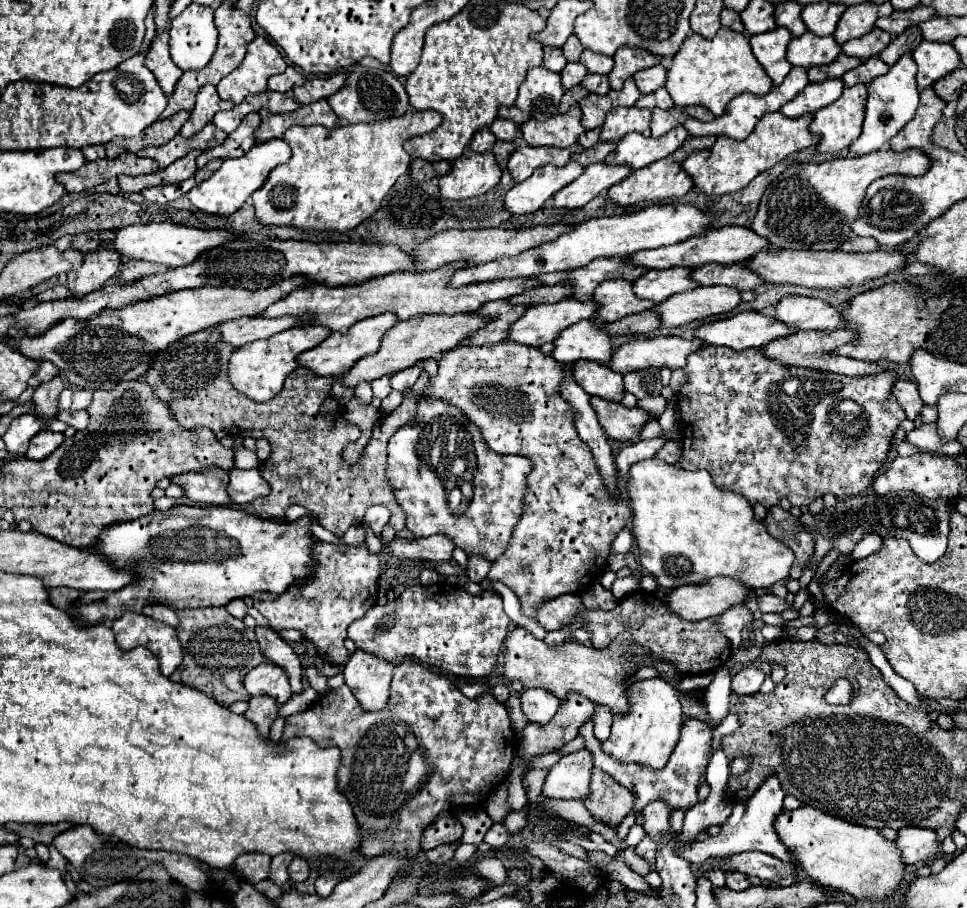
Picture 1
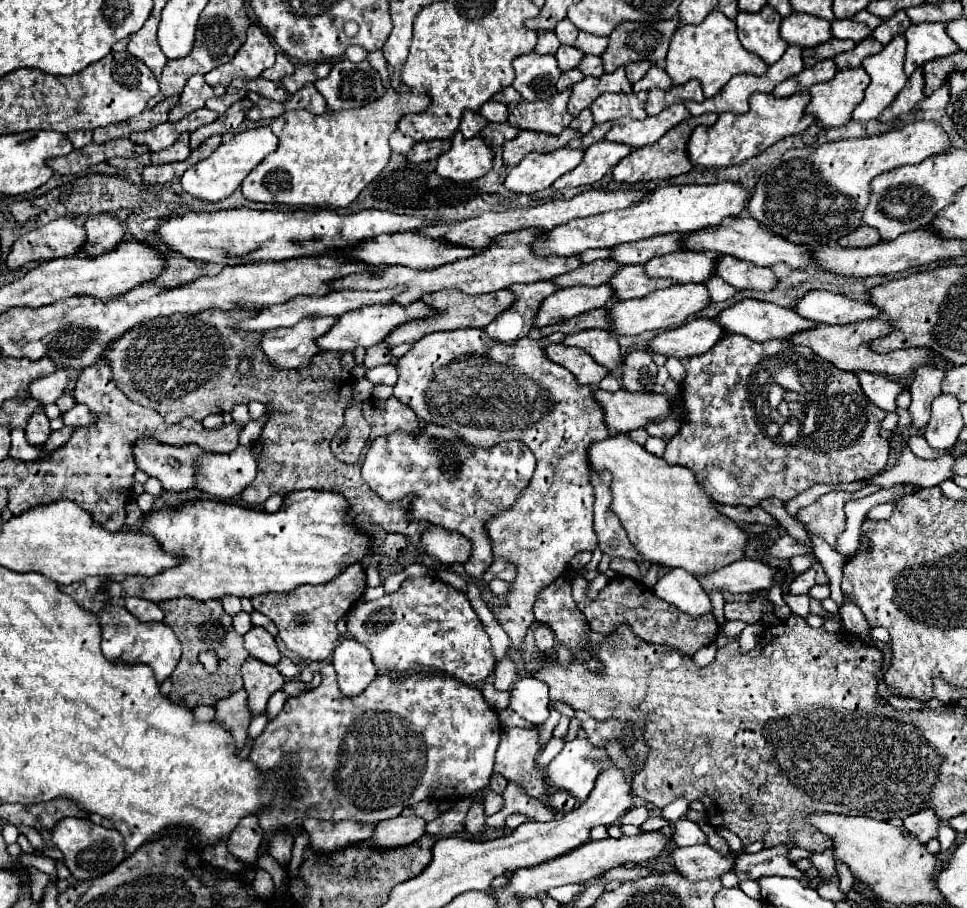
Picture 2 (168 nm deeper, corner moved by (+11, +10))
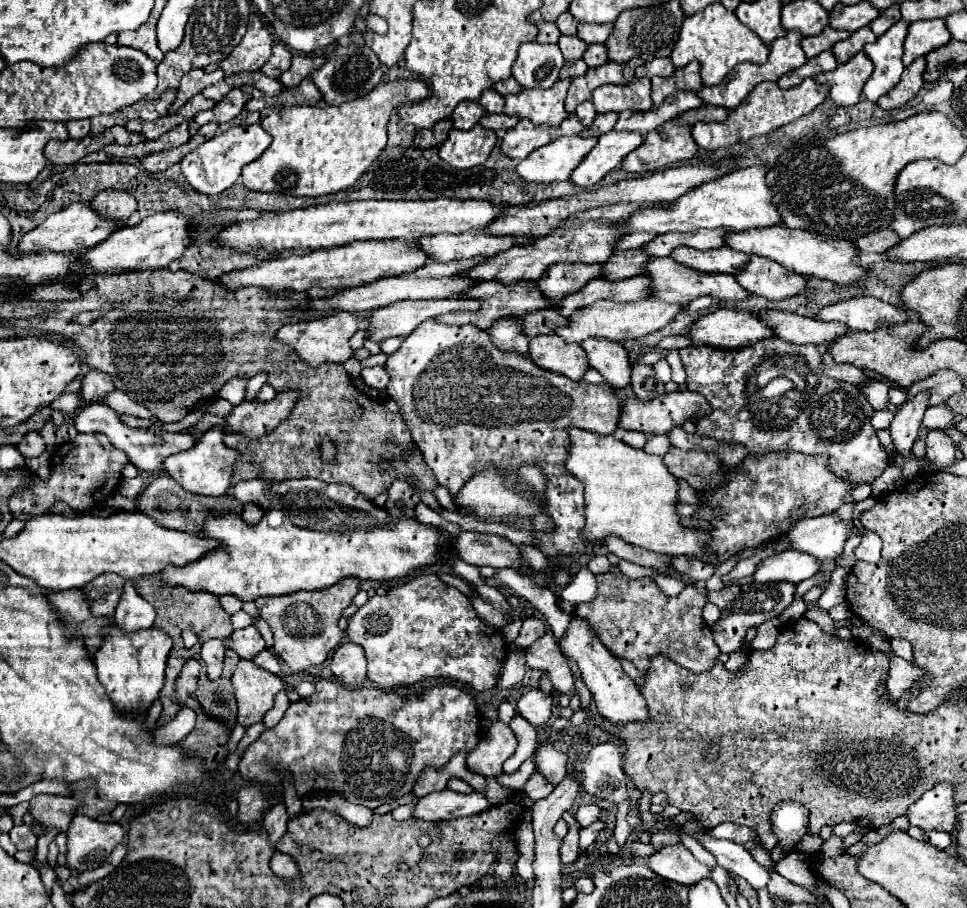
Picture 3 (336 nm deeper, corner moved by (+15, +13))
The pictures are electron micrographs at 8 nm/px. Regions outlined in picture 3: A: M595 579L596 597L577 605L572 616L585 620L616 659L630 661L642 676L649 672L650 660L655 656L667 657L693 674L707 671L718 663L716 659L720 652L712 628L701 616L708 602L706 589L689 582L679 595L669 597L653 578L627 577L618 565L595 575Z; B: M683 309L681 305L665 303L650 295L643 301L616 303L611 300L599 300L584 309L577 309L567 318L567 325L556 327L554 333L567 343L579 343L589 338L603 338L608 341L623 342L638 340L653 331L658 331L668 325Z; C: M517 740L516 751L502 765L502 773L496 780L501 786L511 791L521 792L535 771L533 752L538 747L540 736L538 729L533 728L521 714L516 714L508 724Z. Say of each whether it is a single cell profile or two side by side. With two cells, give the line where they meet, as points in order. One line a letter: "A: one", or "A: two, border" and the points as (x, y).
A: one
B: one
C: two, border (532, 756), (513, 772), (502, 772)

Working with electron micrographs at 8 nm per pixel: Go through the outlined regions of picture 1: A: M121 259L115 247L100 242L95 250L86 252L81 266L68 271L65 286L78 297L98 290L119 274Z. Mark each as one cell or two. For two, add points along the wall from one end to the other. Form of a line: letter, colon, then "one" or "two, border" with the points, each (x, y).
A: one

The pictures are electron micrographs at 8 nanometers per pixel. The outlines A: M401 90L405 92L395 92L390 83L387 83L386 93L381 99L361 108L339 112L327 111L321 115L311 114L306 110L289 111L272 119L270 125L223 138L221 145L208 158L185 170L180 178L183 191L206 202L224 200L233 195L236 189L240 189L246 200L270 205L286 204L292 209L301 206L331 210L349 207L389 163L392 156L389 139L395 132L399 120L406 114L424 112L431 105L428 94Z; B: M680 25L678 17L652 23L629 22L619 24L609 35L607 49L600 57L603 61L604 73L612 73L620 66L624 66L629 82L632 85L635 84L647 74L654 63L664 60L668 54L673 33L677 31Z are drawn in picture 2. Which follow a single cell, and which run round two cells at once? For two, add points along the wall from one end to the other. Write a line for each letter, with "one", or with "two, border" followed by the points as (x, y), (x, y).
A: two, border (270, 125), (270, 130), (278, 140), (278, 145), (245, 177), (239, 186), (240, 188)
B: two, border (653, 63), (640, 59), (632, 61), (626, 67)

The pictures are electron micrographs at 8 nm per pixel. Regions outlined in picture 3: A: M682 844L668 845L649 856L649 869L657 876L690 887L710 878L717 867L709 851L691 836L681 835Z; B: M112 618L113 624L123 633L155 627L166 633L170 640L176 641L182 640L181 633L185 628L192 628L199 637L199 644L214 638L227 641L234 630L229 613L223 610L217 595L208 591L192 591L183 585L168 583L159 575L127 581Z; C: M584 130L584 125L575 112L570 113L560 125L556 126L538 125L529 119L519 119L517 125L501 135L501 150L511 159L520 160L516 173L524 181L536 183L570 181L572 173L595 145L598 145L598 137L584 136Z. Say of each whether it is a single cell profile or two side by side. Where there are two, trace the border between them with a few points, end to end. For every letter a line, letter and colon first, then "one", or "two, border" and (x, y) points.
A: two, border (681, 844), (696, 858), (711, 870)
B: two, border (132, 581), (134, 589), (152, 606), (155, 614), (152, 622), (153, 626)
C: two, border (582, 134), (563, 135), (555, 138), (533, 150), (520, 160)

